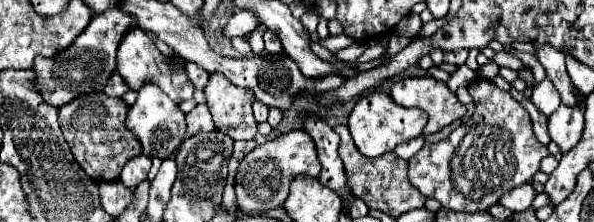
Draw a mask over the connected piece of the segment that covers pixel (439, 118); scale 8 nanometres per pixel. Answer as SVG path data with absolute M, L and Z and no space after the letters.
M431 76L399 80L391 88L391 98L399 106L421 108L429 114L429 124L423 132L425 136L443 130L445 126L463 118L465 114L465 106L455 98L455 94L447 88L447 84Z

